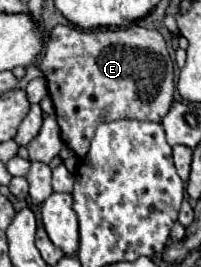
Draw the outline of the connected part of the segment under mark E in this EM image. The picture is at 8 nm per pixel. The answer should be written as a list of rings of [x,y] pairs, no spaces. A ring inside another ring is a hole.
[[[56,25],[48,35],[46,53],[40,67],[48,81],[48,93],[54,101],[62,139],[72,151],[76,151],[78,157],[84,157],[84,153],[88,153],[90,139],[94,137],[94,131],[100,123],[116,119],[140,119],[160,123],[172,105],[174,63],[170,59],[164,37],[156,29],[130,25],[122,29],[80,31],[78,27]]]

